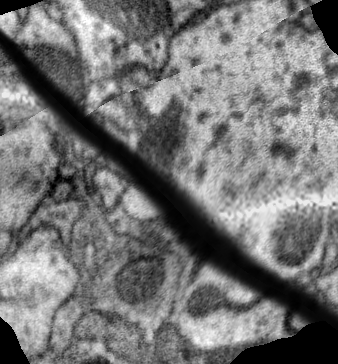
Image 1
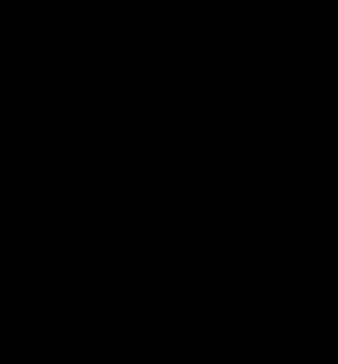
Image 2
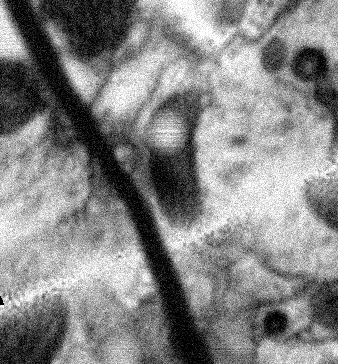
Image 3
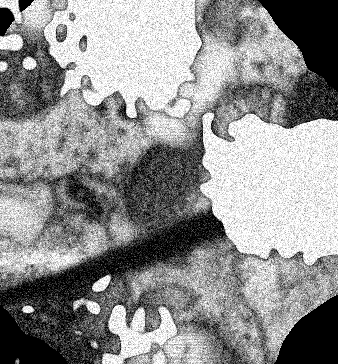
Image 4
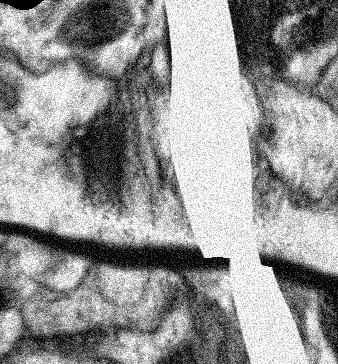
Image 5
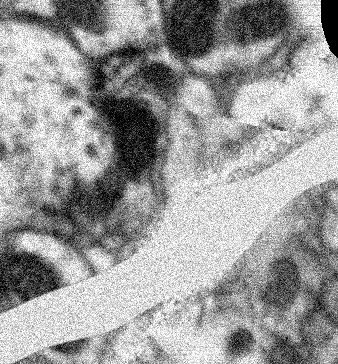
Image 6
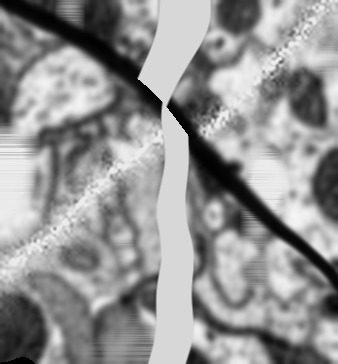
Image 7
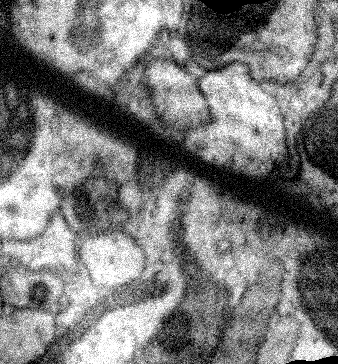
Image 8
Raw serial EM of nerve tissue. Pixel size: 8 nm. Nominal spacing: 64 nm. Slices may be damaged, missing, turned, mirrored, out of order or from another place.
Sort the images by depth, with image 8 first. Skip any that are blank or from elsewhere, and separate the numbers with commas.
8, 3, 4, 7, 5, 1, 6

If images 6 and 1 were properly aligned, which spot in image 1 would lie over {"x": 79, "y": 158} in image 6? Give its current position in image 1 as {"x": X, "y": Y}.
{"x": 216, "y": 168}

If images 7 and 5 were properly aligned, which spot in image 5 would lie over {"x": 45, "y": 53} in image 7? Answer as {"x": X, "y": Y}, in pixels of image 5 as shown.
{"x": 309, "y": 92}

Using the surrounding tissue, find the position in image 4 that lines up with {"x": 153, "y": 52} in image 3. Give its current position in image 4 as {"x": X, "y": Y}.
{"x": 258, "y": 109}

